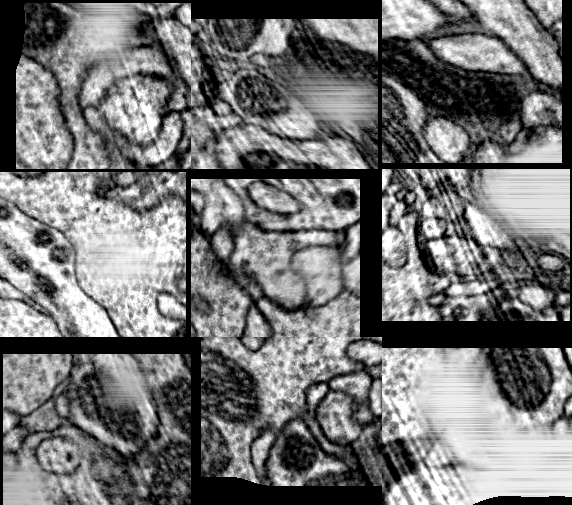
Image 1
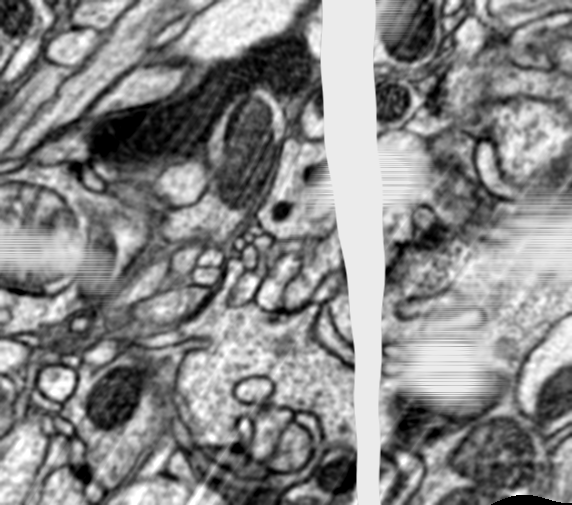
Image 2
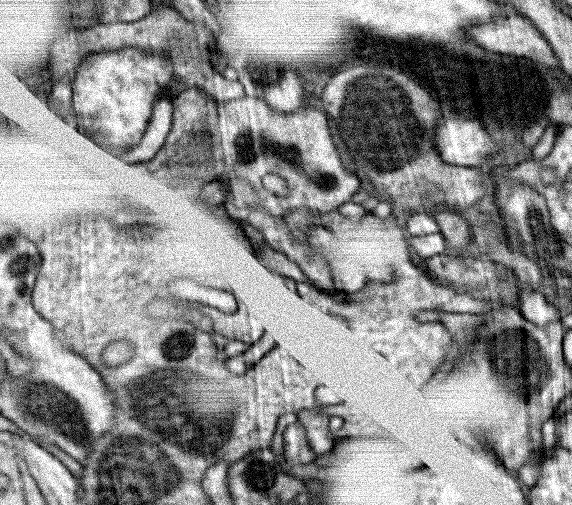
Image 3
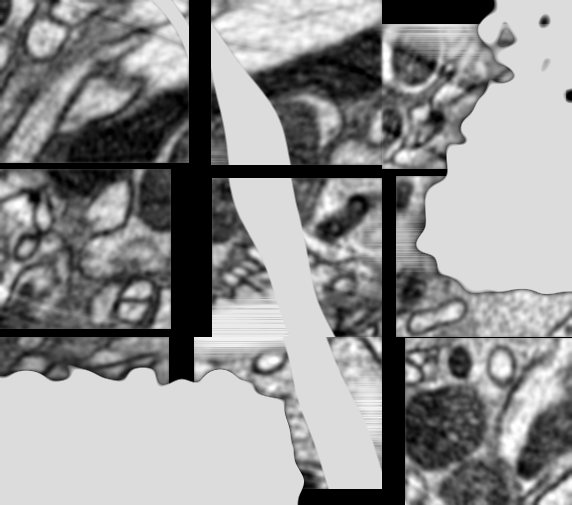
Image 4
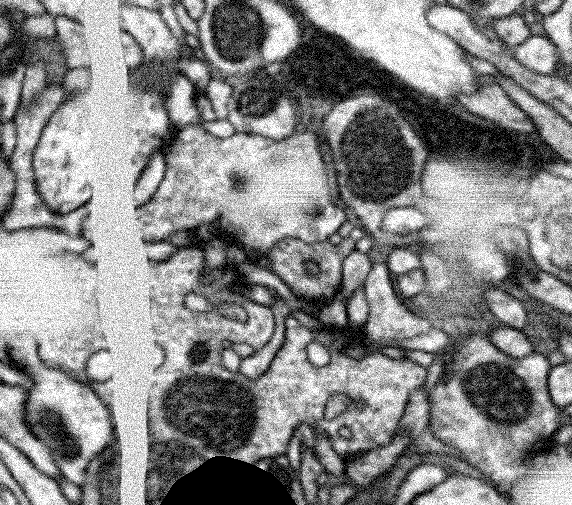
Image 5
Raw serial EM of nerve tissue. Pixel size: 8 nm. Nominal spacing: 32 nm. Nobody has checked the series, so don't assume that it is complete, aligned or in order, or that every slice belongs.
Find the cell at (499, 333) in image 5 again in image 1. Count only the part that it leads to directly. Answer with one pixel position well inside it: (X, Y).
(539, 297)

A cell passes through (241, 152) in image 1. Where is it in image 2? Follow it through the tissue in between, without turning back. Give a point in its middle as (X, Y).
(297, 181)

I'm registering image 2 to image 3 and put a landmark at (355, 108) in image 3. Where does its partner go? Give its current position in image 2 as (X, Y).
(261, 137)

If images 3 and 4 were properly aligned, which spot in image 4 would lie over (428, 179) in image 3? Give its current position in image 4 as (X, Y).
(132, 242)

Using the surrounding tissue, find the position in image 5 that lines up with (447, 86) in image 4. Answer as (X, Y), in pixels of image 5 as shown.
(193, 61)

